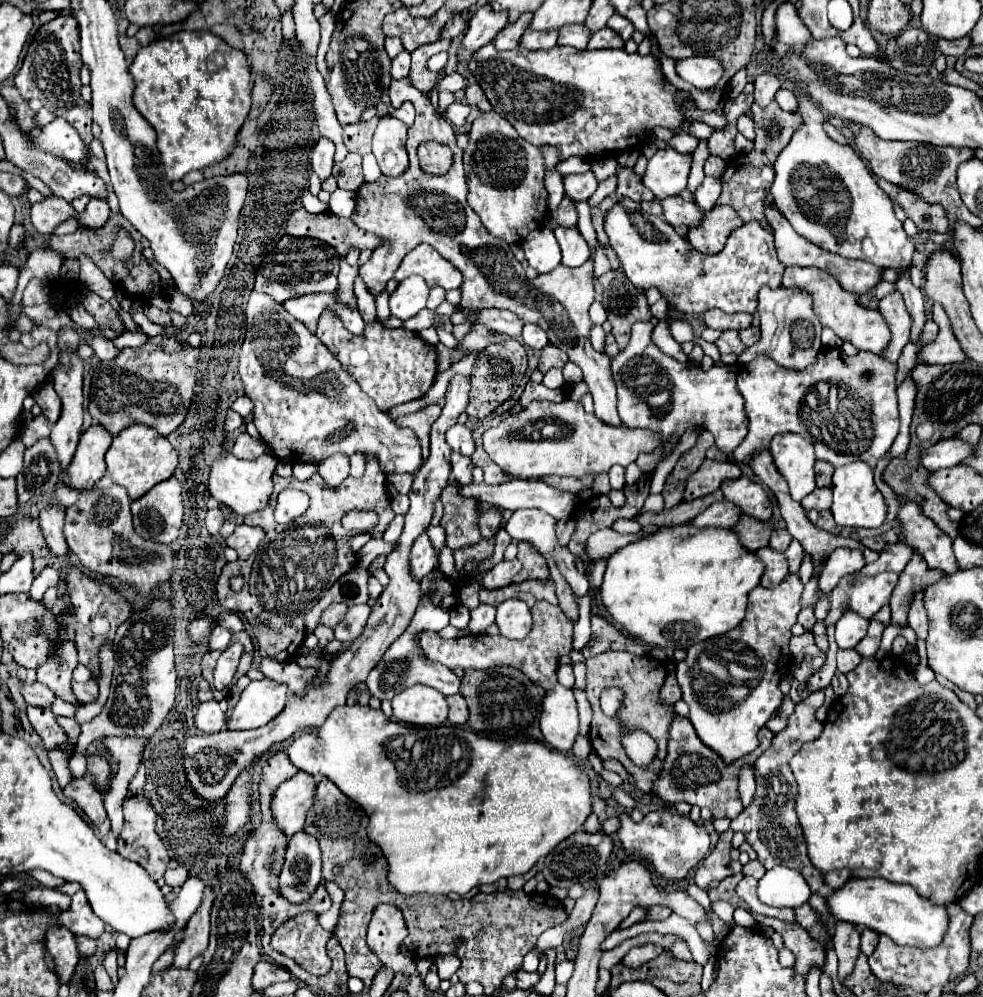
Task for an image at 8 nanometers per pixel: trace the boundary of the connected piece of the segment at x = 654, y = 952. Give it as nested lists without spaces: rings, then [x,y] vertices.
[[[644,944],[644,946],[634,946],[622,959],[621,963],[629,968],[640,968],[644,962],[660,956],[662,948],[656,944]]]

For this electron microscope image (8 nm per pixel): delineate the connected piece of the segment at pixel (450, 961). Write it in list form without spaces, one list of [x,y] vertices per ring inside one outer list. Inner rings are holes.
[[[446,954],[446,956],[436,956],[434,964],[438,966],[438,976],[440,980],[448,980],[458,968],[460,968],[460,960],[456,954]]]

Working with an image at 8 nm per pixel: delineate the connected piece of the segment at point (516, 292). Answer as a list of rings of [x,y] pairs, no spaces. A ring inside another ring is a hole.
[[[406,78],[392,80],[388,88],[391,105],[398,109],[401,102],[409,100],[416,108],[416,120],[408,130],[408,154],[410,168],[398,178],[380,176],[376,182],[370,182],[358,190],[356,196],[356,216],[352,218],[362,230],[372,232],[382,238],[382,244],[372,252],[370,260],[360,266],[360,276],[366,282],[366,288],[382,292],[386,282],[394,276],[398,264],[420,242],[432,244],[448,262],[452,262],[462,274],[462,306],[464,308],[506,308],[518,314],[522,322],[534,322],[546,332],[550,330],[550,344],[564,350],[570,362],[578,364],[584,372],[584,382],[590,388],[594,398],[594,414],[610,424],[622,426],[622,420],[616,412],[616,382],[610,370],[610,358],[598,354],[590,344],[590,316],[588,308],[594,302],[594,284],[592,284],[592,262],[584,262],[578,268],[558,266],[548,274],[538,274],[536,280],[528,280],[522,264],[514,258],[510,246],[486,232],[478,214],[470,210],[466,202],[468,184],[462,168],[462,150],[456,146],[454,128],[440,116],[428,96],[418,92]],[[436,140],[448,144],[452,150],[452,166],[446,174],[428,174],[420,170],[418,156],[414,154],[422,142]]]

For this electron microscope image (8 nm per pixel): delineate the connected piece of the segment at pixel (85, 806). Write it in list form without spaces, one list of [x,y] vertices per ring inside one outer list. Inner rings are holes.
[[[78,778],[72,780],[66,788],[64,788],[64,796],[72,798],[82,810],[84,814],[92,820],[92,824],[98,828],[100,836],[106,836],[110,830],[110,822],[104,810],[104,802],[102,802],[102,794],[96,790],[96,786],[88,780],[88,778]]]

